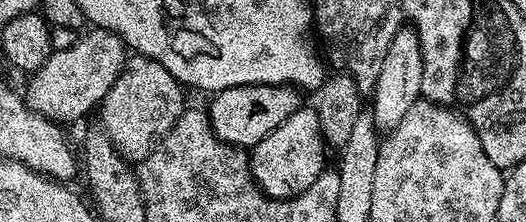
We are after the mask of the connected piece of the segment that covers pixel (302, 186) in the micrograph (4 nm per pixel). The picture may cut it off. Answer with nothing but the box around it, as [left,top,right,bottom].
[251,106,326,200]

